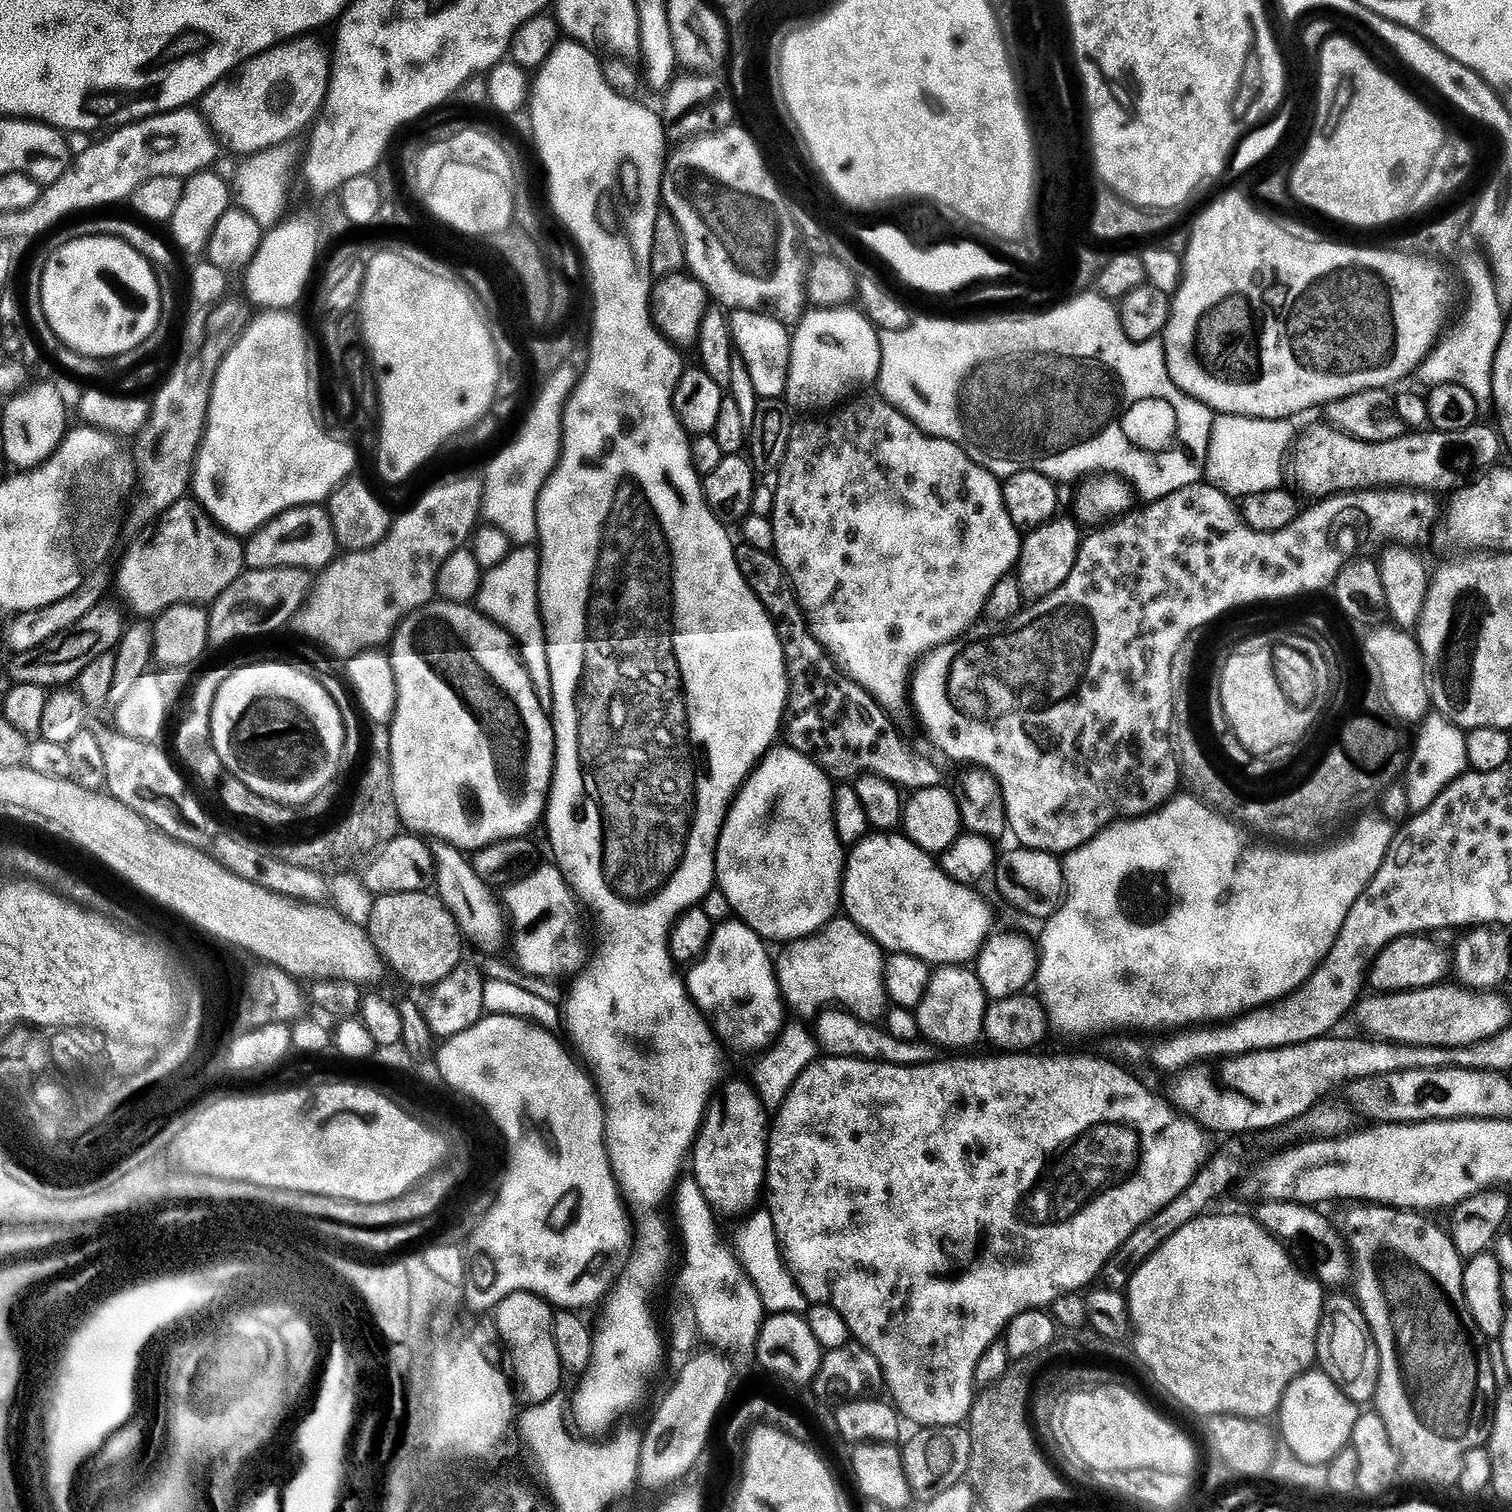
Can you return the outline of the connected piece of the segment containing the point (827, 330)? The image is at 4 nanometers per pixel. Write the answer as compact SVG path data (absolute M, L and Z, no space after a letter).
M855 307L805 311L791 333L792 353L786 400L796 408L831 409L848 398L843 396L867 384L875 385L879 381L882 366L880 337L876 325Z

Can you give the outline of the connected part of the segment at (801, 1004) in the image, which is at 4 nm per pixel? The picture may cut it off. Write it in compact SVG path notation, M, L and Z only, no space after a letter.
M833 918L803 940L793 940L775 961L776 981L780 984L780 995L787 1007L800 1016L823 1013L829 1006L839 1006L843 1011L852 1013L860 1020L876 1022L887 1013L890 1007L888 991L884 989L885 949L881 948L871 936L847 918Z

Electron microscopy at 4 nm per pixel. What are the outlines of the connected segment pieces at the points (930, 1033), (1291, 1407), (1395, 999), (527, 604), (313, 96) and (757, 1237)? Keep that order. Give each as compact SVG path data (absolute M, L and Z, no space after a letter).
M944 966L933 971L920 1007L915 1009L916 1021L925 1041L941 1049L966 1048L984 1036L984 1015L989 1003L975 971L964 966Z
M1311 1369L1295 1379L1283 1394L1276 1419L1280 1422L1280 1432L1287 1445L1289 1453L1295 1455L1302 1462L1310 1465L1329 1465L1344 1448L1351 1443L1354 1426L1361 1416L1359 1405L1346 1398L1334 1385L1334 1382L1325 1372Z
M1439 984L1412 992L1380 994L1357 1003L1354 1016L1369 1037L1436 1048L1462 1048L1494 1037L1510 1026L1508 1004L1496 992L1471 992L1463 987Z
M520 546L481 579L479 611L500 625L518 645L520 659L530 674L534 694L546 710L552 706L552 679L548 661L548 645L544 642L544 619L540 616L540 554L535 547Z
M305 34L296 37L295 40L285 40L282 44L275 44L270 50L266 50L262 54L258 54L254 58L244 61L235 72L231 73L227 78L219 80L210 91L204 93L202 97L202 105L204 104L204 108L202 107L202 115L204 119L207 120L212 131L216 133L217 137L219 137L227 147L229 144L234 151L241 152L241 157L244 158L253 154L264 154L272 150L268 148L276 148L279 144L286 143L291 136L298 135L304 127L305 131L305 129L319 117L320 110L324 107L324 99L328 96L328 85L332 83L332 56L330 55L329 49L327 52L327 50L315 40L316 38L315 35Z
M763 1211L752 1215L739 1228L736 1234L736 1246L734 1245L737 1261L748 1279L753 1282L767 1313L803 1315L807 1313L810 1301L797 1286L796 1277L787 1268L771 1213Z

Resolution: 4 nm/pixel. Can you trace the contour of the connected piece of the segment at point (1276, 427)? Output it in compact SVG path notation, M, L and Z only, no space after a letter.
M1217 415L1212 422L1208 447L1207 483L1234 498L1279 489L1284 484L1284 459L1289 459L1294 444L1288 420L1259 420L1253 416Z

